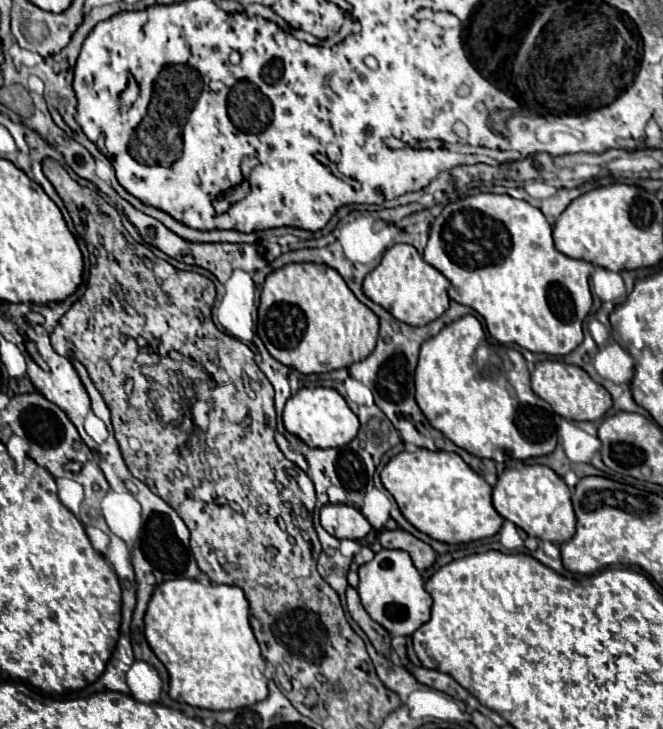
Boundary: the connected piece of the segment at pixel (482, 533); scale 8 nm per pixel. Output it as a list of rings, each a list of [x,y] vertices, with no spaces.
[[[428,449],[414,453],[402,451],[388,461],[380,479],[386,491],[396,499],[406,521],[436,541],[450,545],[470,543],[496,535],[504,523],[492,505],[492,487],[456,453]]]

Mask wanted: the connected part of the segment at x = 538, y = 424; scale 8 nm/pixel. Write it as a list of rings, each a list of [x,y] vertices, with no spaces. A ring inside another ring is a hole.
[[[466,315],[462,319],[452,321],[438,335],[424,341],[414,375],[414,385],[416,403],[428,423],[440,433],[444,433],[454,445],[466,449],[474,457],[504,463],[508,459],[550,455],[556,449],[556,431],[560,417],[544,399],[540,399],[532,391],[526,359],[512,347],[496,347],[492,343],[486,343],[484,329],[474,315]]]

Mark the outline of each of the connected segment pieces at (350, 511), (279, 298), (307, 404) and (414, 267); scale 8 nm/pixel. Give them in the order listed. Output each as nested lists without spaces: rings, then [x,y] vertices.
[[[324,505],[320,509],[322,527],[336,539],[358,541],[370,533],[368,519],[350,505]]]
[[[292,263],[272,271],[260,295],[258,335],[268,353],[300,373],[328,373],[366,359],[378,339],[378,317],[360,303],[338,271],[320,263]]]
[[[326,387],[300,389],[286,401],[282,419],[288,433],[296,435],[304,445],[310,445],[312,449],[330,449],[348,445],[358,435],[360,429],[360,421],[350,411],[346,399],[336,389],[326,389]]]
[[[406,243],[392,245],[384,253],[380,265],[374,271],[370,271],[364,279],[366,297],[382,305],[398,321],[414,327],[422,327],[422,325],[428,325],[430,321],[436,321],[448,309],[448,303],[450,303],[448,287],[450,287],[448,279],[438,269],[428,265],[420,257],[420,253]]]

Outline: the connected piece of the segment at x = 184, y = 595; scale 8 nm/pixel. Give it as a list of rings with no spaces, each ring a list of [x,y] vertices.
[[[172,579],[172,581],[164,581],[162,585],[156,587],[150,603],[148,603],[148,611],[146,611],[146,617],[144,617],[144,623],[148,629],[148,645],[152,647],[152,651],[156,653],[156,657],[166,665],[168,673],[170,673],[170,697],[174,701],[180,701],[180,703],[188,703],[192,707],[202,707],[202,709],[210,709],[210,711],[228,711],[228,709],[240,709],[240,707],[250,707],[258,701],[264,701],[268,697],[268,679],[264,675],[266,671],[266,661],[260,653],[260,647],[258,647],[258,641],[250,629],[250,603],[244,595],[242,589],[238,587],[226,587],[226,585],[202,585],[200,581],[196,579]]]

